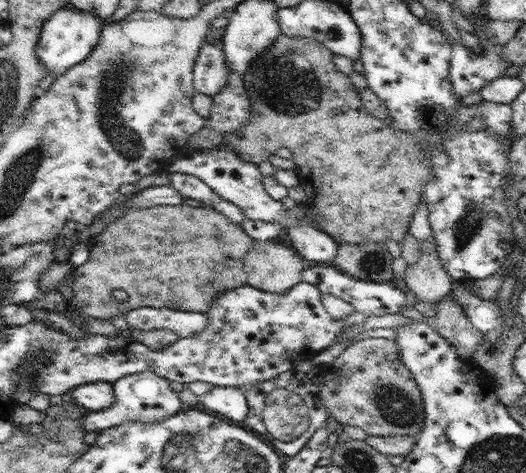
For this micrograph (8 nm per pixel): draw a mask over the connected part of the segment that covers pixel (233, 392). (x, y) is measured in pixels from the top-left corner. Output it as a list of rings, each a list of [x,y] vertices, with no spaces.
[[[213,386],[199,401],[202,409],[233,423],[243,424],[248,414],[245,394],[239,388]]]

